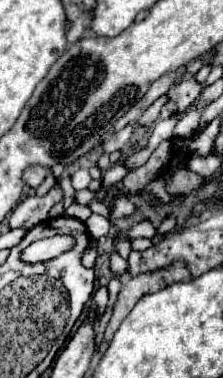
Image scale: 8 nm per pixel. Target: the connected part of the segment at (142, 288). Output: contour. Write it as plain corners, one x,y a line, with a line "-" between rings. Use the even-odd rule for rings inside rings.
180,263
172,265
170,269
160,269
160,271
154,271
154,273
146,273
146,275
138,275
138,277
128,279
122,285
122,289
118,293
118,299
114,303
114,313
112,313
110,323
106,327
104,341
106,343
112,341
116,329
124,321
124,317
132,311
132,307
142,299
142,295
156,293
160,289
166,289
168,285
174,285
174,283
180,283
180,281
188,281
188,279
190,279
190,273

